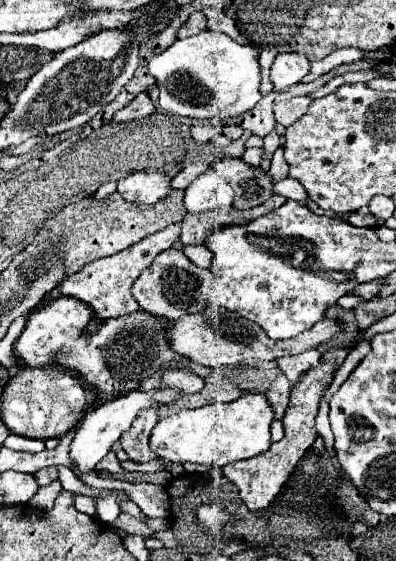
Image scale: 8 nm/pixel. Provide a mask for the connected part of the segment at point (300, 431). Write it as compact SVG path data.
M320 362L318 368L306 372L302 376L302 382L296 388L292 388L292 394L290 394L290 410L286 410L286 416L282 420L284 422L284 438L280 442L274 442L258 458L240 460L240 462L232 462L232 464L224 466L224 476L238 486L240 496L250 510L262 510L278 496L278 492L284 488L290 474L294 472L298 460L314 444L314 440L318 436L316 426L314 426L314 418L318 412L320 396L324 394L326 386L332 382L332 378L334 378L334 366L328 362Z

